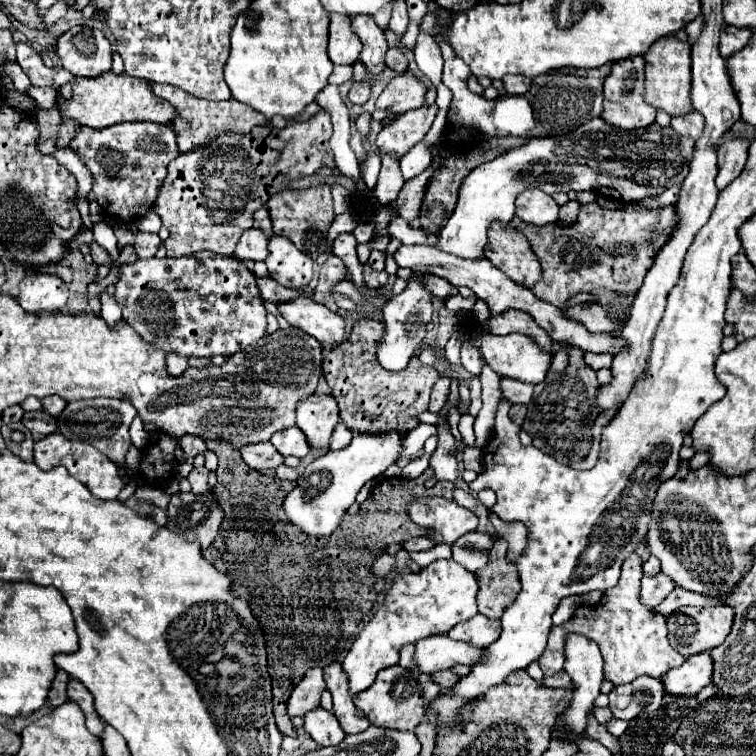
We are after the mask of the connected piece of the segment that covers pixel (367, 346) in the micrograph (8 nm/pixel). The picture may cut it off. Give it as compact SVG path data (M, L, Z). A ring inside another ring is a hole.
M361 317L359 321L355 321L349 339L343 341L339 347L327 351L323 359L323 373L331 387L331 395L337 399L341 409L341 423L345 423L345 427L351 431L381 433L389 429L415 429L419 425L417 415L427 411L431 389L439 379L439 373L433 367L423 365L419 359L413 359L413 363L409 363L405 371L385 371L375 357L381 331L381 321Z

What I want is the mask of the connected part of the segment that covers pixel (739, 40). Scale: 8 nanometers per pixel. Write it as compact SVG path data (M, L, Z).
M727 25L721 31L721 43L719 43L719 51L723 59L729 59L735 51L741 51L747 41L751 37L751 29L743 29L743 27L733 27Z

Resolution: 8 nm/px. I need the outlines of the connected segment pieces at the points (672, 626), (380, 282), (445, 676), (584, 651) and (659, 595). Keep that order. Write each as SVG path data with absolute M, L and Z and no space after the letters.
M715 605L715 607L705 607L705 609L703 607L681 607L679 611L675 611L667 617L669 643L683 657L711 651L717 645L721 645L725 641L725 637L729 635L733 617L735 617L735 613L733 613L733 607L729 607L729 605Z
M365 263L363 279L365 279L365 287L367 287L367 289L377 291L377 289L381 289L381 287L385 287L385 285L387 285L389 275L387 275L387 273L377 273L377 271L373 271L373 269L369 267L369 263Z
M447 669L447 671L437 671L437 673L433 673L433 681L439 683L441 687L449 689L449 687L453 687L453 685L459 681L459 675L455 675L451 669Z
M565 635L565 671L577 685L573 691L573 701L569 709L559 717L559 727L563 727L571 735L585 735L585 725L587 725L587 715L593 709L593 701L599 695L599 687L603 681L603 657L599 653L597 643L587 639L585 635Z
M655 575L655 577L645 577L645 583L641 585L641 593L639 599L645 607L657 607L671 591L673 591L675 583L665 579L665 575Z

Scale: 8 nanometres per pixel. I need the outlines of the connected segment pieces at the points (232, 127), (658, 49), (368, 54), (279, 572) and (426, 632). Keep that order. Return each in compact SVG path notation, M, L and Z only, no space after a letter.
M151 83L151 89L157 97L169 101L175 107L175 117L171 121L171 127L177 135L177 145L179 145L179 153L189 153L195 147L203 147L207 145L211 139L225 135L225 133L237 133L237 135L247 135L251 133L255 127L263 127L263 125L271 125L275 129L283 129L287 125L287 121L283 117L273 117L271 121L267 121L261 113L253 111L249 105L239 103L237 99L229 99L229 101L207 101L207 99L199 99L193 97L173 85L165 85L165 83Z
M665 37L655 41L649 51L643 55L645 59L645 91L643 97L655 109L663 109L669 115L687 115L693 111L689 99L689 59L691 45L687 41L679 41L677 37Z
M357 15L353 19L353 31L359 35L363 43L361 61L367 67L367 71L377 77L385 71L385 53L387 53L387 41L383 35L383 29L373 21L369 15Z
M219 461L217 485L213 487L225 519L217 539L203 555L219 571L231 573L233 593L251 603L265 633L277 727L283 735L297 737L287 715L291 691L307 669L327 667L335 659L341 661L345 657L349 641L385 587L383 579L371 575L371 565L385 545L425 535L405 515L405 507L409 507L409 499L433 495L425 489L425 481L433 477L433 471L427 469L419 479L391 477L379 481L361 503L359 513L345 515L333 535L311 537L295 527L283 511L283 499L295 489L295 483L261 471L255 471L255 479L245 475L237 483L225 469L227 465L231 463Z
M437 559L419 573L397 575L391 589L385 593L381 607L363 627L343 661L343 669L349 675L349 693L355 695L369 689L377 677L377 671L397 665L403 645L417 643L419 639L431 635L445 635L457 623L477 615L477 591L479 583L475 581L475 573L467 571L453 559Z

